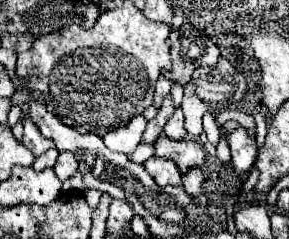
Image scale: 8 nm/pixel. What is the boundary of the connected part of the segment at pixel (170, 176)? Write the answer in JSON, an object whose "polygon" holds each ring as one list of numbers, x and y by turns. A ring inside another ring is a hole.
{"polygon":[[150,157,144,163,144,169,148,171,148,175,160,185,180,185,180,171,178,167,168,161,168,159,160,159,160,157]]}

